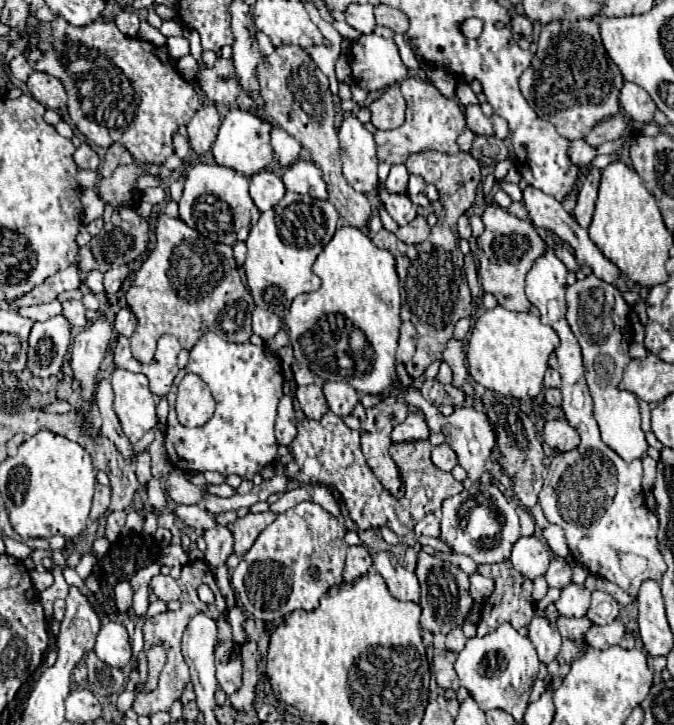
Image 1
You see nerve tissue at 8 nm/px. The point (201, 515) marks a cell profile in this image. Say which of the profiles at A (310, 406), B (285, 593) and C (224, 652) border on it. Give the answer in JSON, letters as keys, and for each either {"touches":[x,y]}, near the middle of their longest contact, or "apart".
{"A":"apart","B":"apart","C":"apart"}

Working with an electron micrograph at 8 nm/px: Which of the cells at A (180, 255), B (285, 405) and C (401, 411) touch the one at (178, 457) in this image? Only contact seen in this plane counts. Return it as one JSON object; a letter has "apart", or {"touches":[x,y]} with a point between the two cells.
{"A":{"touches":[210,332]},"B":{"touches":[275,421]},"C":"apart"}

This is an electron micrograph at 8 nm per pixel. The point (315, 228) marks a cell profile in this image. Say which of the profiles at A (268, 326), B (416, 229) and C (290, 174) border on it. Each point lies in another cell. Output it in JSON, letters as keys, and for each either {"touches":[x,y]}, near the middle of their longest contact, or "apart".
{"A":{"touches":[269,311]},"B":"apart","C":{"touches":[306,196]}}

